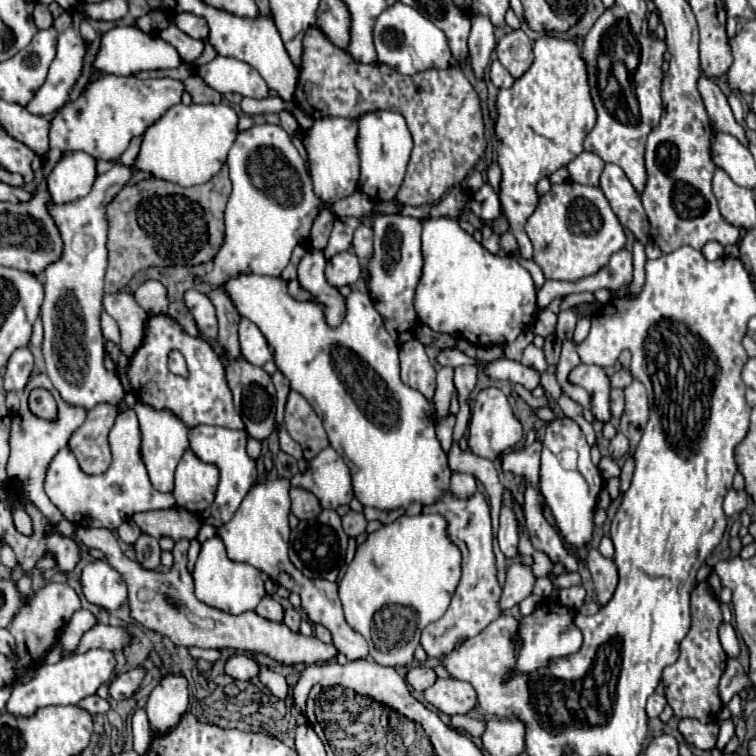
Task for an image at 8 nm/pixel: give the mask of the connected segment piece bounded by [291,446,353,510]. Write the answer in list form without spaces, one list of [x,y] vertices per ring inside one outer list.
[[[329,446],[321,450],[311,462],[307,472],[291,478],[291,486],[313,492],[323,508],[337,508],[353,500],[353,486],[349,468],[343,458]]]

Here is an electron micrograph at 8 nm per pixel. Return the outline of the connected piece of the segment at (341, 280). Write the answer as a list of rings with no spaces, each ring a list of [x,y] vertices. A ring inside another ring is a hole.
[[[351,250],[335,254],[335,258],[331,258],[325,266],[325,278],[335,288],[353,286],[361,278],[359,258]]]

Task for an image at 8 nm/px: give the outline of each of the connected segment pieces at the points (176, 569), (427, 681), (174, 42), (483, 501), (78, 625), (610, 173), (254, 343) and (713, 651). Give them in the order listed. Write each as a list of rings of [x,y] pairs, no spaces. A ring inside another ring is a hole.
[[[77,528],[75,530],[77,542],[83,544],[87,540],[89,548],[97,548],[105,554],[107,562],[125,578],[129,586],[129,608],[131,616],[143,624],[149,630],[157,630],[163,636],[171,638],[177,646],[199,646],[199,648],[235,648],[243,652],[263,652],[271,656],[277,662],[283,664],[313,664],[319,660],[331,660],[337,656],[337,648],[333,644],[323,644],[315,636],[307,638],[301,632],[291,632],[283,622],[269,622],[255,612],[243,612],[239,616],[231,616],[227,612],[221,612],[217,608],[211,608],[203,602],[199,602],[193,594],[193,578],[187,570],[187,548],[189,540],[177,540],[173,552],[173,566],[169,574],[153,572],[153,570],[141,570],[141,566],[133,560],[129,560],[119,544],[117,538],[107,528]]]
[[[417,666],[417,668],[411,668],[411,670],[407,672],[407,682],[409,682],[415,690],[419,690],[419,692],[427,690],[429,686],[433,686],[435,680],[437,680],[435,670],[433,670],[433,668],[427,668],[427,666]]]
[[[175,24],[167,26],[165,30],[161,30],[159,36],[161,36],[165,42],[169,42],[169,44],[179,52],[179,56],[181,56],[181,60],[183,60],[185,64],[191,64],[191,62],[203,52],[203,46],[205,46],[203,40],[195,40],[195,38],[187,36],[187,34],[181,32]]]
[[[445,492],[441,500],[437,500],[431,506],[425,506],[423,512],[443,514],[449,520],[449,528],[447,528],[449,538],[463,552],[463,576],[451,604],[437,622],[429,624],[423,630],[423,636],[421,636],[421,646],[425,648],[425,652],[431,658],[441,660],[443,654],[449,654],[467,638],[477,636],[495,618],[501,616],[501,610],[499,610],[501,586],[497,582],[497,568],[495,568],[495,556],[493,556],[493,528],[491,528],[489,502],[481,492],[477,492],[469,500],[457,500],[449,492]]]
[[[79,610],[73,614],[73,618],[69,620],[69,624],[65,626],[59,642],[63,642],[63,656],[71,656],[75,654],[75,646],[79,644],[79,638],[91,630],[91,626],[97,624],[95,614],[91,614],[89,610]]]
[[[607,164],[601,174],[601,190],[609,200],[613,212],[621,220],[621,224],[639,240],[643,246],[649,242],[649,222],[645,210],[641,206],[639,194],[623,174],[619,166]]]
[[[241,318],[239,322],[239,340],[241,340],[241,354],[247,362],[263,366],[267,360],[273,358],[267,338],[249,318]]]
[[[705,582],[691,592],[691,628],[681,642],[681,654],[675,664],[663,670],[665,696],[677,718],[695,718],[699,722],[717,722],[723,702],[719,698],[719,680],[727,666],[727,656],[719,644],[719,624],[723,622],[719,602],[711,596]]]

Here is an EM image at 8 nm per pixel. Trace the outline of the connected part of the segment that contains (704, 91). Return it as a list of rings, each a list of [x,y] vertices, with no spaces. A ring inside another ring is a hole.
[[[701,76],[699,92],[701,92],[701,98],[705,102],[707,114],[709,114],[711,122],[713,122],[713,128],[735,136],[743,146],[747,146],[749,138],[745,136],[745,128],[735,122],[733,112],[731,112],[731,108],[727,104],[727,98],[719,90],[719,86],[715,82],[711,82],[707,76]]]

